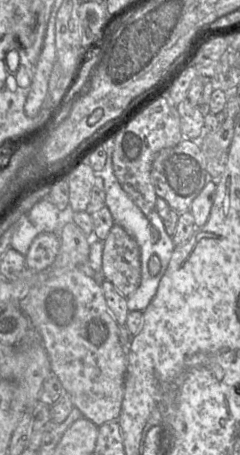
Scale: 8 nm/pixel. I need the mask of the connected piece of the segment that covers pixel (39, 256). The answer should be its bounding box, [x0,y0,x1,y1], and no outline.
[25,232,60,271]

